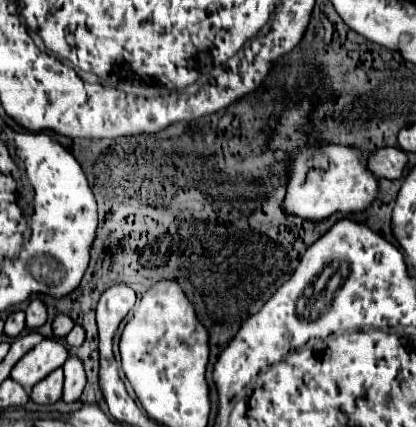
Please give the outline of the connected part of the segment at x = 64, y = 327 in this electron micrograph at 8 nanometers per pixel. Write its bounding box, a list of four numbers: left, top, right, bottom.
[52,315,74,339]

